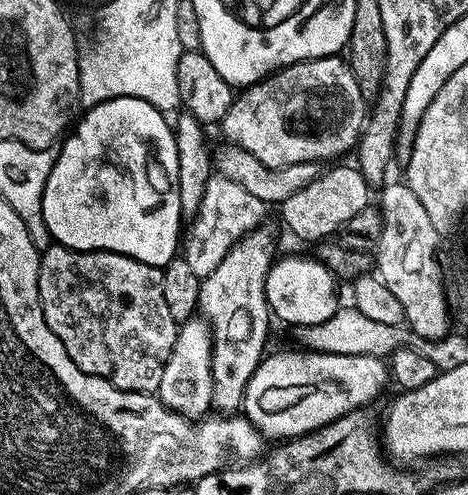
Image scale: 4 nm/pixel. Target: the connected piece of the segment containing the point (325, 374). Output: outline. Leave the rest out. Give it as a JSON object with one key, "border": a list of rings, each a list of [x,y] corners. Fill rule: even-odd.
{"border":[[[305,349],[294,351],[278,351],[267,354],[262,363],[252,373],[246,386],[246,395],[242,399],[241,410],[245,418],[250,420],[256,430],[267,440],[289,441],[299,435],[308,435],[325,427],[327,423],[335,423],[350,411],[365,408],[382,390],[388,387],[388,367],[376,356],[333,355],[328,352],[316,352]]]}

